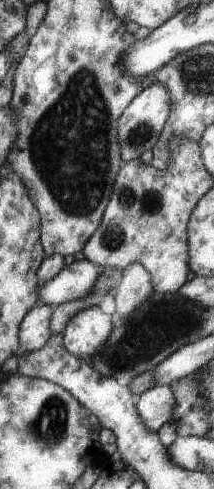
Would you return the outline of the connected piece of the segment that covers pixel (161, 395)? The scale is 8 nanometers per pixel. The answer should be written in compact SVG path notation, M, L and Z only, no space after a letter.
M156 385L154 388L143 392L136 398L138 412L142 420L150 426L154 432L158 432L166 423L169 423L175 408L175 396L170 385Z

